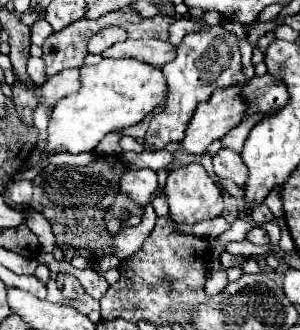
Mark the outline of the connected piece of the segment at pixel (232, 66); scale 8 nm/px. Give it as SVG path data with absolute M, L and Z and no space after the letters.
M191 18L201 28L183 38L177 46L175 58L163 66L163 74L167 80L167 102L161 114L155 114L145 140L155 148L163 148L167 142L181 142L185 134L185 122L193 116L193 110L199 102L211 98L211 94L219 88L227 88L231 84L245 84L243 62L239 52L239 38L233 32L227 32L221 24L209 26L201 18Z

